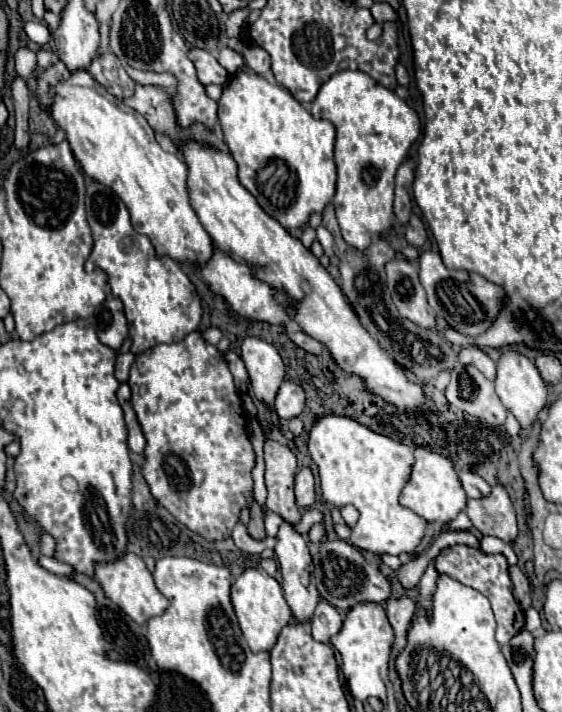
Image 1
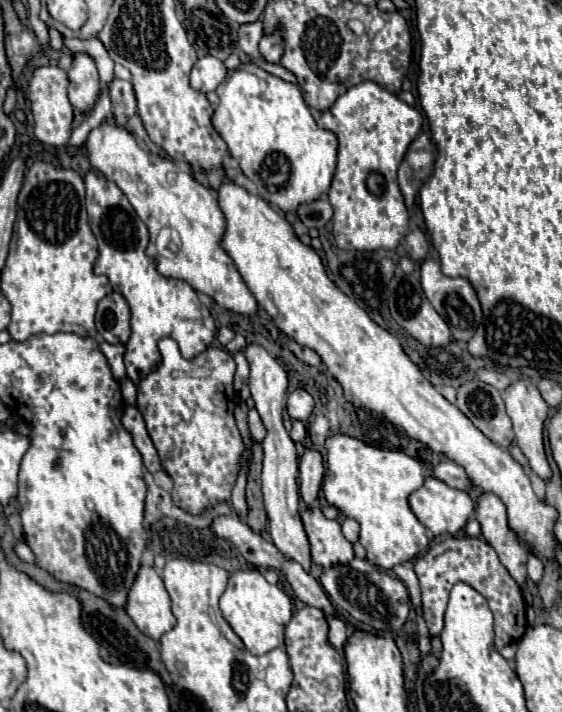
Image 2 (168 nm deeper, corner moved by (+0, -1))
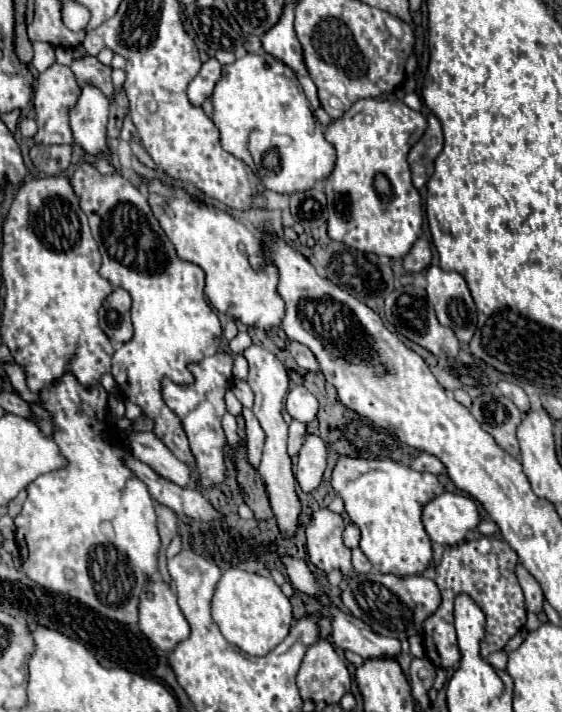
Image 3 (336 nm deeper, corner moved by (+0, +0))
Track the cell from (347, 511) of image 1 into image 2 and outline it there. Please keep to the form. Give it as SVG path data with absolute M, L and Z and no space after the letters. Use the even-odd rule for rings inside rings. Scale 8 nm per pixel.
M345 519L343 523L343 535L347 541L355 543L359 539L359 523L355 519Z

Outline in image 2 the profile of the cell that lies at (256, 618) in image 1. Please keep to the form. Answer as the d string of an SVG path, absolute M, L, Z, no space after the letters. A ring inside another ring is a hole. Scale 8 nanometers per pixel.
M257 569L237 571L229 577L227 589L219 599L219 609L225 621L243 641L245 649L253 655L265 655L271 649L281 647L285 625L291 621L291 615L293 615L293 605L291 605L289 595L277 585L267 583L265 577Z

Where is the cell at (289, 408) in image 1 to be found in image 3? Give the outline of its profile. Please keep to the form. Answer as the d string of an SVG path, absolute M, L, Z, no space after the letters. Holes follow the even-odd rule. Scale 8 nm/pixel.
M295 386L291 388L289 396L287 396L287 412L291 414L291 418L299 420L299 422L313 422L317 416L317 398L305 388L305 386Z

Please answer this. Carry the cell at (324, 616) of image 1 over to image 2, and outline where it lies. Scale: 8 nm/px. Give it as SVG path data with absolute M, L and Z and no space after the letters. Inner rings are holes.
M327 617L327 621L329 621L329 643L337 651L343 651L343 647L347 645L347 627L345 627L345 623L335 619L335 617Z

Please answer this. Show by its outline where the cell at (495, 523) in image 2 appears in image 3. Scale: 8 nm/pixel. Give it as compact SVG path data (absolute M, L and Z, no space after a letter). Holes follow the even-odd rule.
M517 564L515 566L515 574L517 574L517 580L523 588L523 594L525 594L525 604L527 604L527 610L531 612L541 612L541 606L543 606L543 590L539 586L539 582L527 572L527 568L523 564Z

